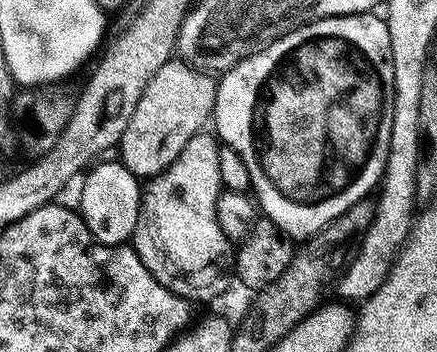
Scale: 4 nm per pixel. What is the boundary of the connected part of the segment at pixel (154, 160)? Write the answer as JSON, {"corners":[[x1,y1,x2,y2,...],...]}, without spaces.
{"corners":[[172,59,155,75,141,98,138,110,127,127,119,146,119,160,138,179,160,178,174,168,181,154,189,149,191,139,202,136,209,116,218,108,218,78,202,69,194,69,180,59]]}

